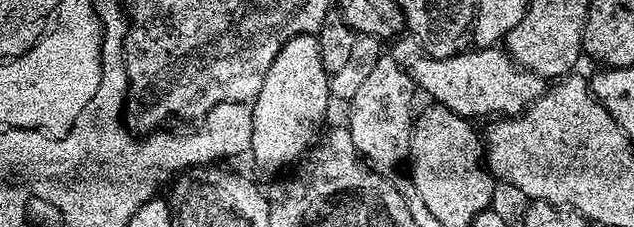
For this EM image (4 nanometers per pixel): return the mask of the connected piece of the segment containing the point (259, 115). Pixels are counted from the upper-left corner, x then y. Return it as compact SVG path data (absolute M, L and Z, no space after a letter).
M314 34L292 35L291 39L283 43L283 48L269 65L269 73L265 73L265 81L261 85L259 96L250 104L253 137L249 155L250 158L255 158L255 163L261 170L279 171L286 163L294 164L316 142L320 134L319 126L327 115L327 101L332 98L328 80L329 72L323 68L319 40Z

